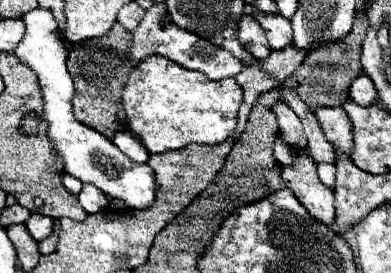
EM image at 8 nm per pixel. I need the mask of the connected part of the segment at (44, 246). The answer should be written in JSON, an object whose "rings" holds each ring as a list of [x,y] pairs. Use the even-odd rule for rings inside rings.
{"rings":[[[54,220],[52,234],[38,242],[38,246],[40,246],[40,252],[42,252],[42,254],[50,254],[50,252],[54,252],[54,246],[56,246],[56,242],[58,242],[58,232],[60,232],[60,222],[58,222],[58,220]]]}

